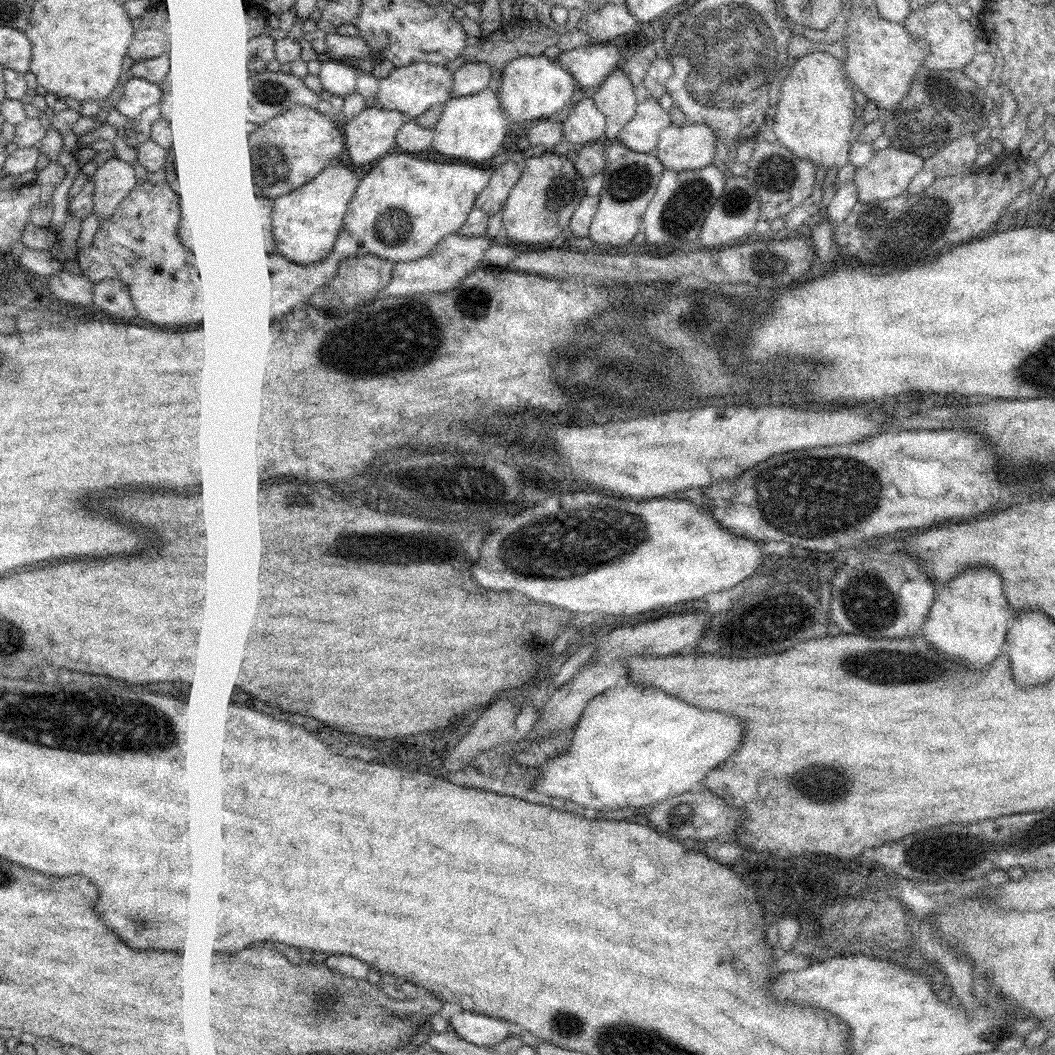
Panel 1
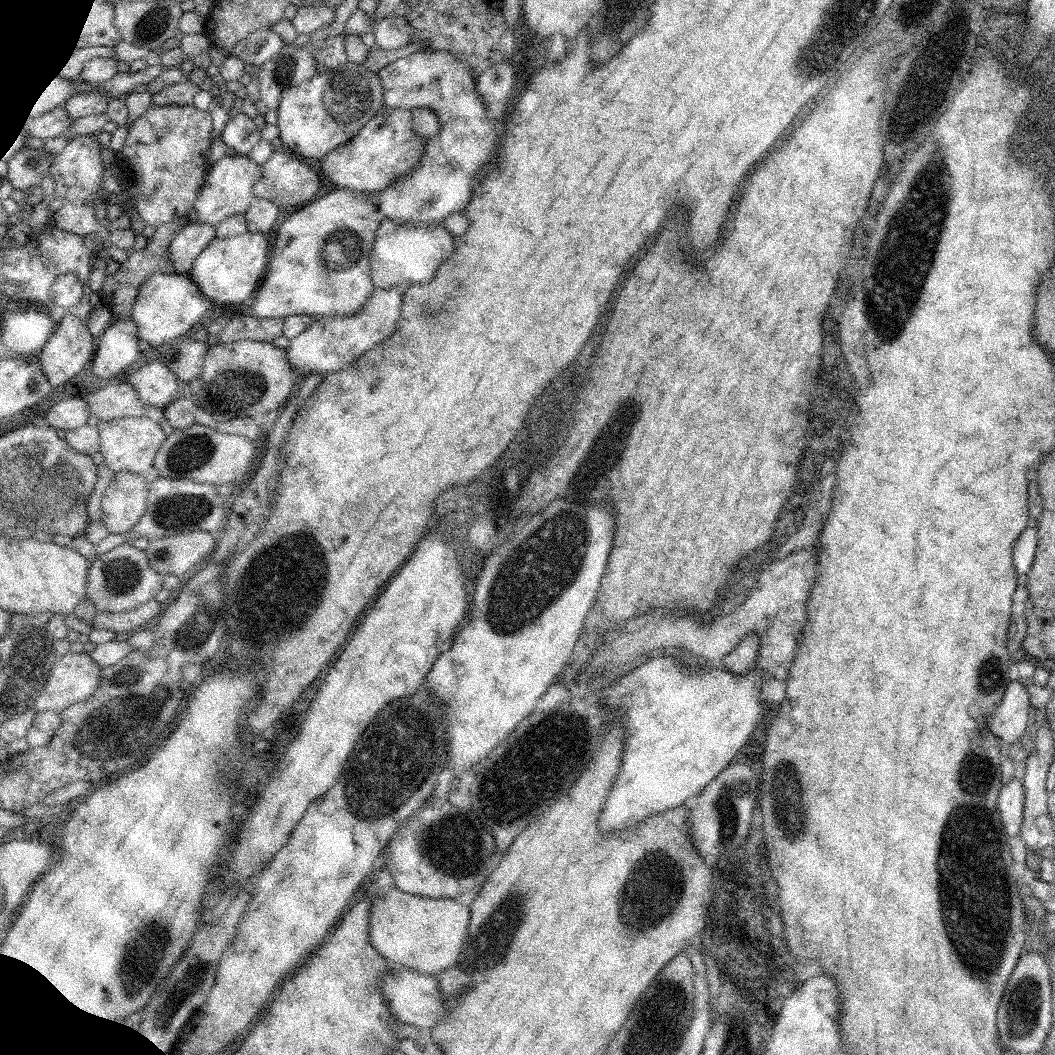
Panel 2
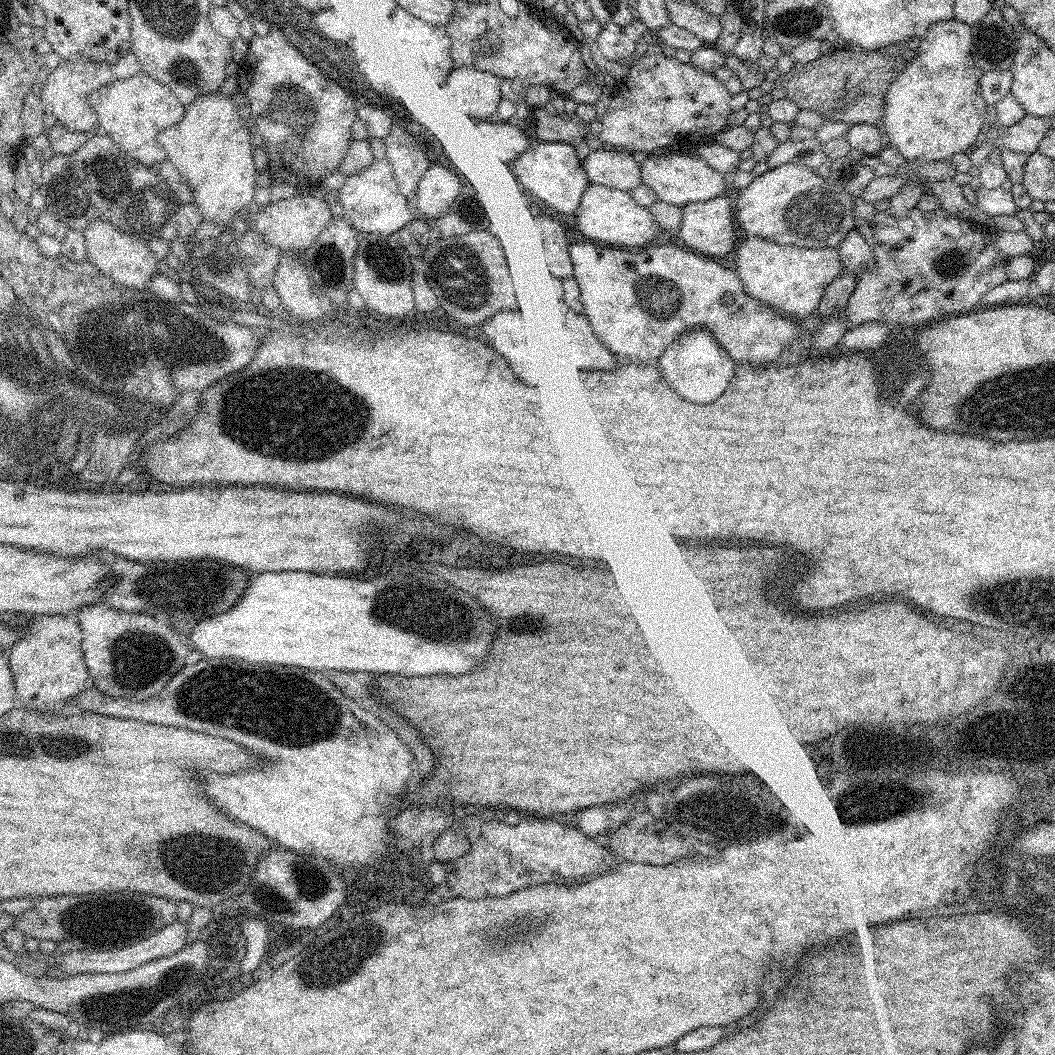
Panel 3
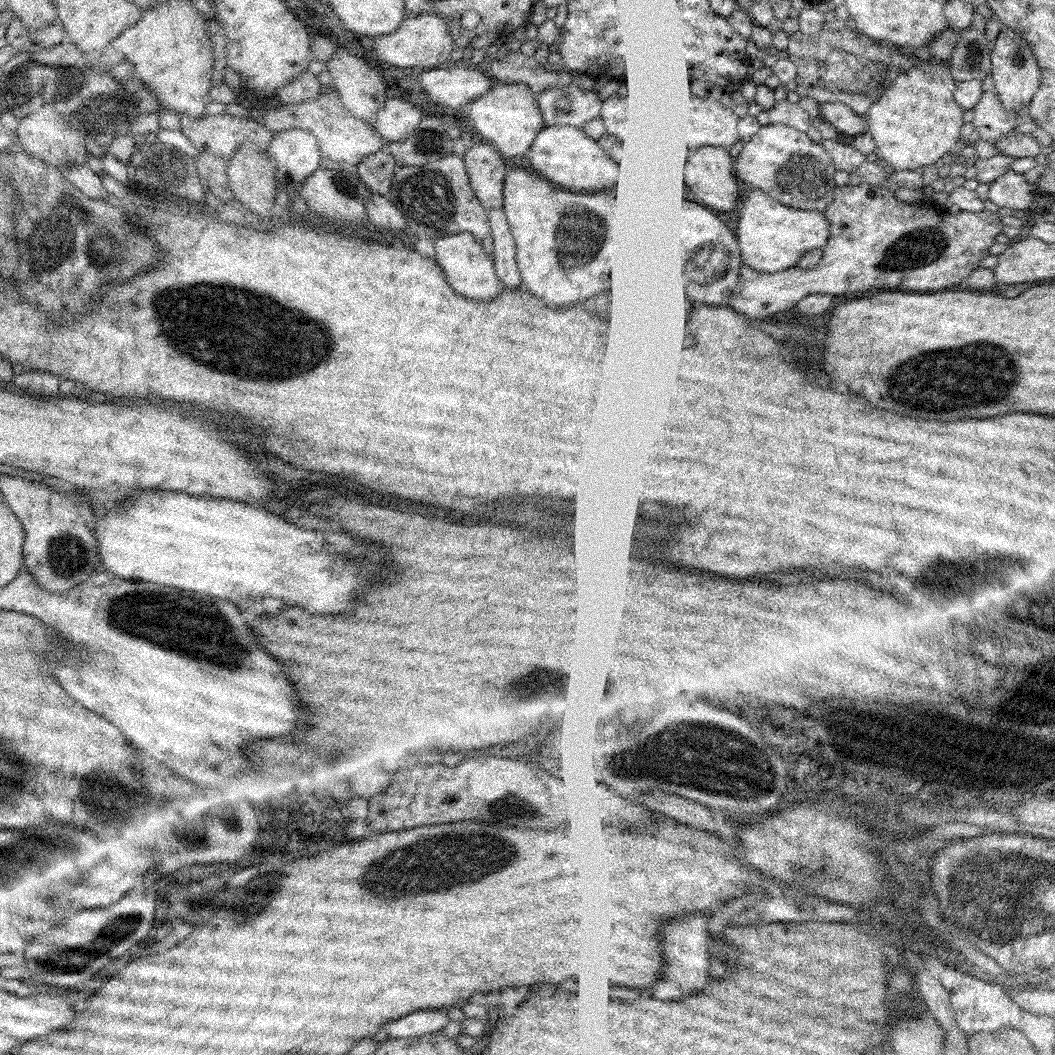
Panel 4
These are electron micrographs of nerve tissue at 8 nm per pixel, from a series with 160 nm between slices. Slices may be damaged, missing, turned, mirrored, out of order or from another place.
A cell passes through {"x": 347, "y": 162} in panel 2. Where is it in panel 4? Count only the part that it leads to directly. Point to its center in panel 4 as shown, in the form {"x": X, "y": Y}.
{"x": 773, "y": 239}

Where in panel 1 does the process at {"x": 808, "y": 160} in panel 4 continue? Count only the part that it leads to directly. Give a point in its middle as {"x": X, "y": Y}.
{"x": 288, "y": 152}

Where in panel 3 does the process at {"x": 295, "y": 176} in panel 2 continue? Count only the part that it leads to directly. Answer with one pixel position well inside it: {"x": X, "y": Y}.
{"x": 707, "y": 225}

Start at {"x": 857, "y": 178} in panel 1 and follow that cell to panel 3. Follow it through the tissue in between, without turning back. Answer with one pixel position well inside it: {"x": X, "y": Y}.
{"x": 128, "y": 260}

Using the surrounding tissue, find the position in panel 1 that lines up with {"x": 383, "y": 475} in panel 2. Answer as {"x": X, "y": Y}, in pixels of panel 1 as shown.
{"x": 577, "y": 361}

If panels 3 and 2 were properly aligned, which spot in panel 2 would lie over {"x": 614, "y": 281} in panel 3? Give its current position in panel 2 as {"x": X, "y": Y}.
{"x": 299, "y": 285}

